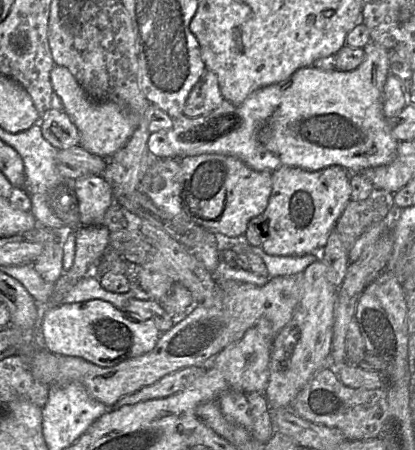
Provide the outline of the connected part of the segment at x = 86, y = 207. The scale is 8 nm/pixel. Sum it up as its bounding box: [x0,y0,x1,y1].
[71,176,114,225]

